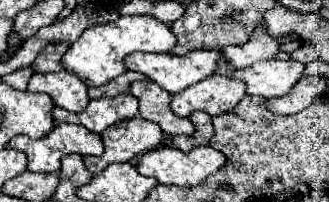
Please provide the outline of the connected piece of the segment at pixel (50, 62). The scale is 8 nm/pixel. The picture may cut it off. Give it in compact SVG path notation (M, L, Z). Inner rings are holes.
M65 42L47 44L45 50L33 62L33 70L35 72L59 72L59 70L63 70L63 56L67 50L69 50L69 44L65 44Z

